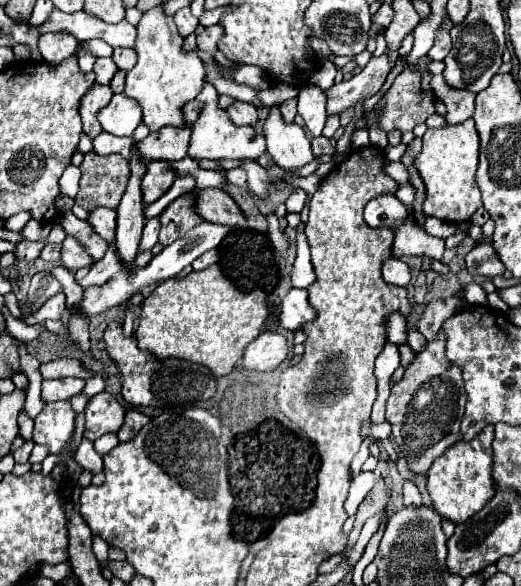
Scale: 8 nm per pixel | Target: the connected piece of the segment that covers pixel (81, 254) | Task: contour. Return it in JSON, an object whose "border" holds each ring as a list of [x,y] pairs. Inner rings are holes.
{"border":[[[67,236],[63,240],[63,248],[61,248],[61,262],[65,268],[69,270],[79,270],[83,266],[91,266],[93,260],[89,260],[89,254],[85,252],[85,248],[81,246],[81,242],[73,236]]]}

